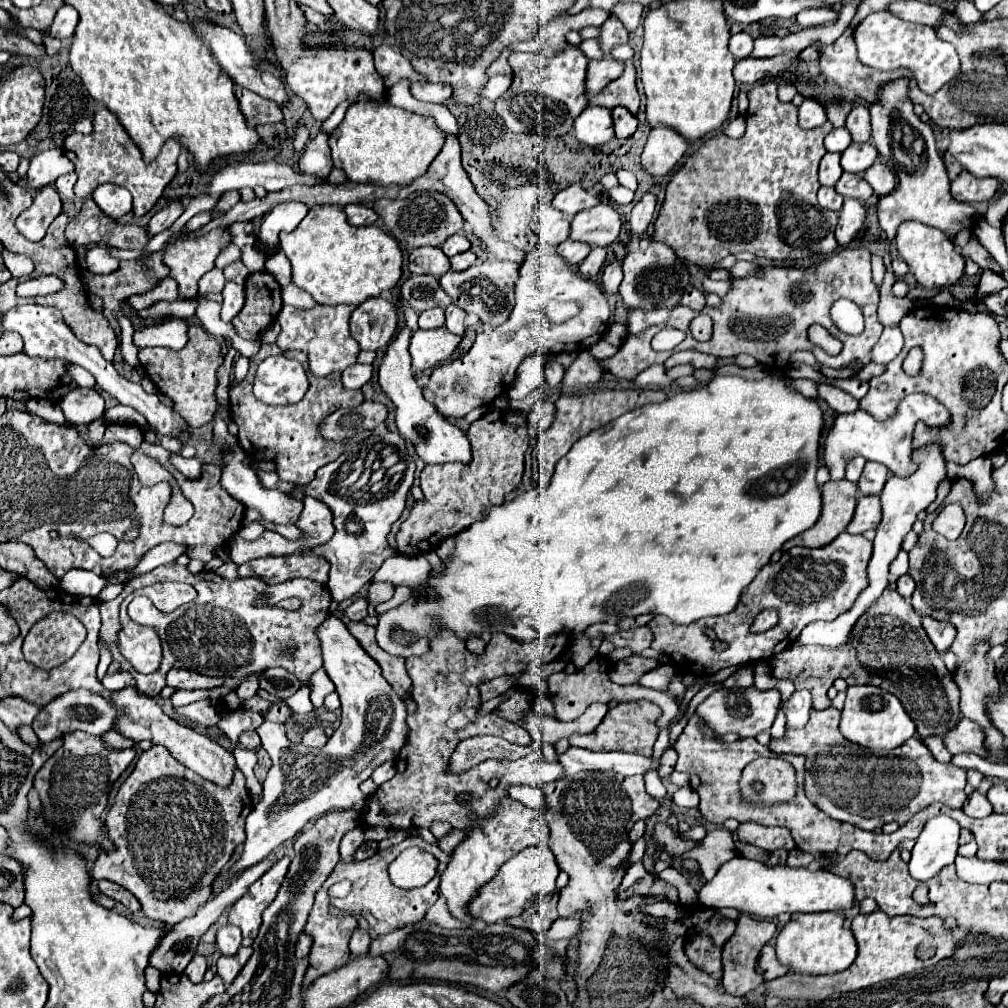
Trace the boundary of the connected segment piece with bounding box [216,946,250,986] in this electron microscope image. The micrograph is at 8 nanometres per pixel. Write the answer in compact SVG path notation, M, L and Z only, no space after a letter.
M244 946L232 958L226 958L226 956L218 958L218 964L216 964L218 966L218 976L226 982L226 986L230 986L230 982L234 982L234 978L238 976L238 972L242 970L242 966L248 960L250 960L250 948L244 948Z

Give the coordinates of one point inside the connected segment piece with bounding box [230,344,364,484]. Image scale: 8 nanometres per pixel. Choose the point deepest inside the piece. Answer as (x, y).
(288, 435)

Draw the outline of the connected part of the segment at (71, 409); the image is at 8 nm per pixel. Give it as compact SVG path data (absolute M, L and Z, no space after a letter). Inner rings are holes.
M74 388L60 400L66 422L74 428L104 416L104 398L96 388Z

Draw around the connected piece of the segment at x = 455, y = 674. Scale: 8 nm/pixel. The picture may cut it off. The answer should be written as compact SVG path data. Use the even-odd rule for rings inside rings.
M442 632L436 640L432 640L430 652L406 660L406 672L412 678L412 700L416 702L418 710L406 720L410 726L410 734L408 744L396 758L396 770L398 770L396 776L386 784L378 786L378 790L370 796L366 804L368 812L364 808L364 812L360 814L362 816L360 822L366 822L366 828L408 830L412 824L430 828L434 822L450 822L454 828L466 830L466 826L470 826L474 818L490 814L490 810L498 806L498 798L508 796L508 786L535 787L544 782L540 778L542 776L551 775L553 781L563 776L563 766L559 762L548 763L540 750L528 754L522 760L486 760L470 768L468 772L454 776L444 774L448 758L460 742L460 734L462 740L478 734L492 734L522 746L528 746L532 742L532 738L520 738L520 734L528 732L518 724L506 722L494 714L478 716L478 704L480 704L480 684L502 674L526 672L530 662L538 656L534 648L536 644L518 644L510 640L506 634L496 634L486 646L486 652L482 656L474 656L466 650L464 642L458 640L452 632ZM436 674L444 674L448 678L448 684L434 684ZM494 778L500 784L498 788L488 792L488 782ZM461 792L476 795L476 804L468 806L468 809L459 804L457 796Z

